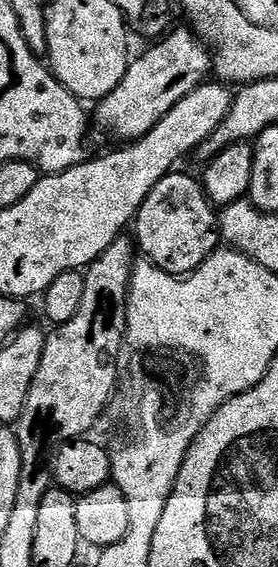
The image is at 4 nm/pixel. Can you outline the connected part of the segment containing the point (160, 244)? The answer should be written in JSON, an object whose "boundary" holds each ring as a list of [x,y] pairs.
{"boundary":[[[173,172],[158,180],[134,219],[134,242],[139,253],[162,272],[187,276],[221,245],[217,211],[208,203],[199,177]]]}

